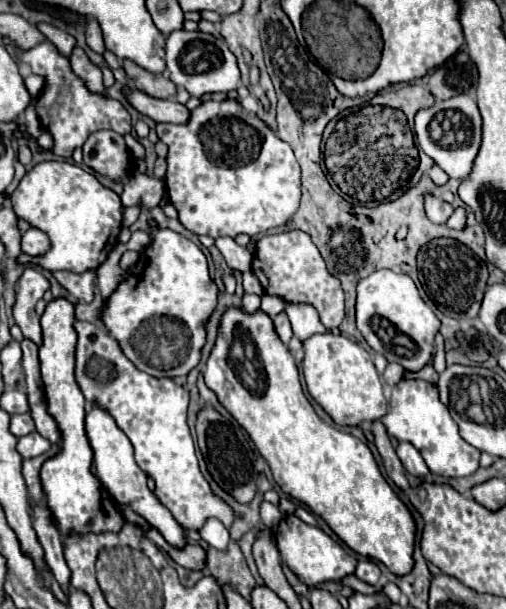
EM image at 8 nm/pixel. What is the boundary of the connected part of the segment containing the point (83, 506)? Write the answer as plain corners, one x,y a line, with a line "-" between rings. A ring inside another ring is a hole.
53,299
47,303
47,309
41,317
43,327
43,345
39,347
41,375
45,383
49,413
59,423
63,435
61,453
49,459
41,469
41,481
47,497
47,505
55,515
55,523
63,535
75,533
103,533
103,531
119,531
125,523
121,511
117,509
115,499
103,489
99,479
91,473
93,453
83,429
85,417
85,399
75,381
75,303
69,299

